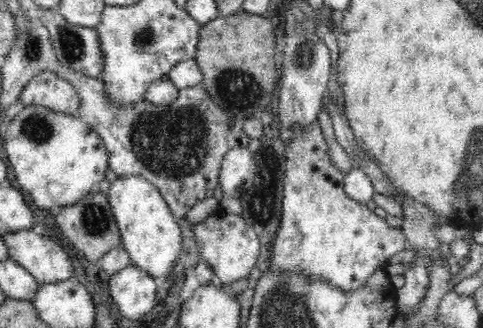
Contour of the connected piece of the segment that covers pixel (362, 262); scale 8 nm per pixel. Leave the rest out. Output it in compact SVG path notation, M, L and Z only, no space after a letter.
M314 122L306 132L296 132L292 144L284 148L288 166L284 180L282 220L276 232L269 269L304 273L312 280L328 279L334 287L352 292L364 287L373 272L386 266L394 254L407 247L400 227L390 227L344 191L346 173L338 169L322 134L320 124Z

